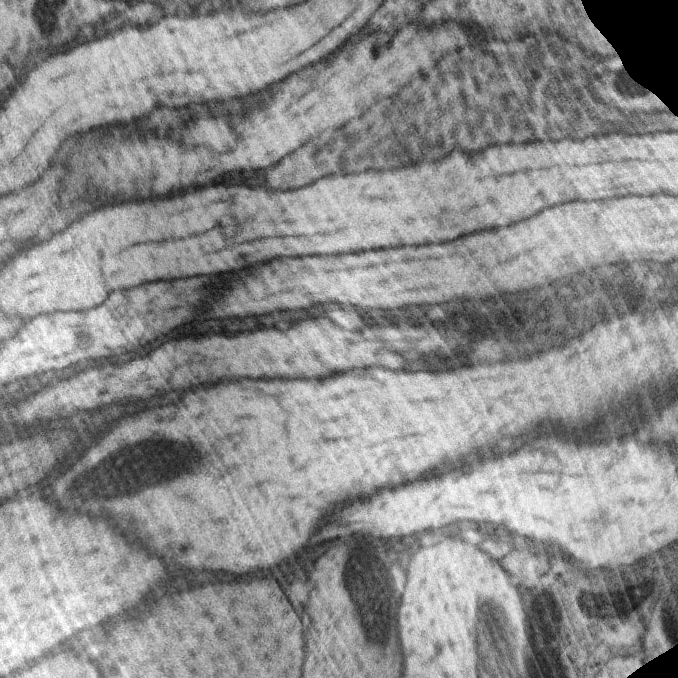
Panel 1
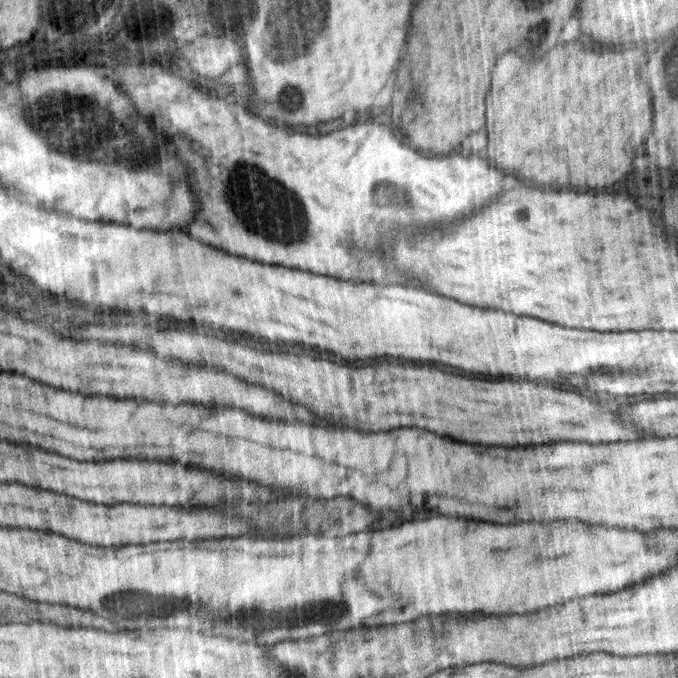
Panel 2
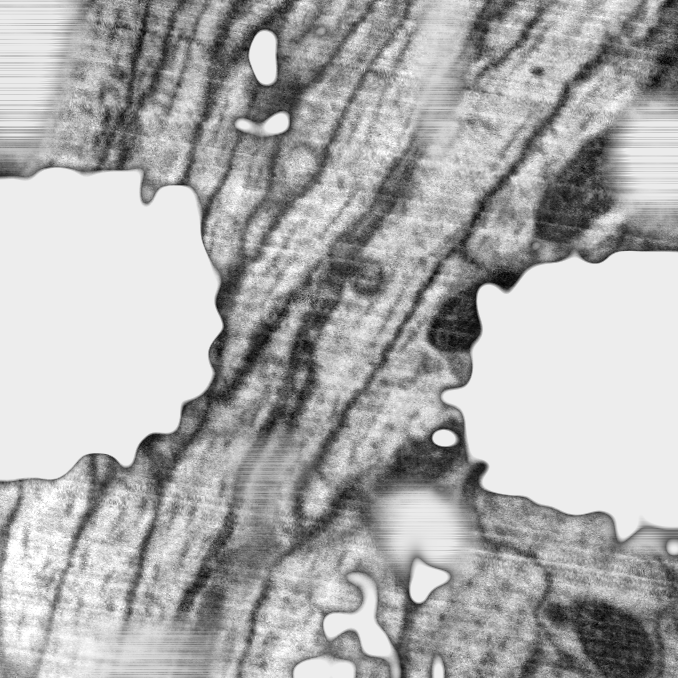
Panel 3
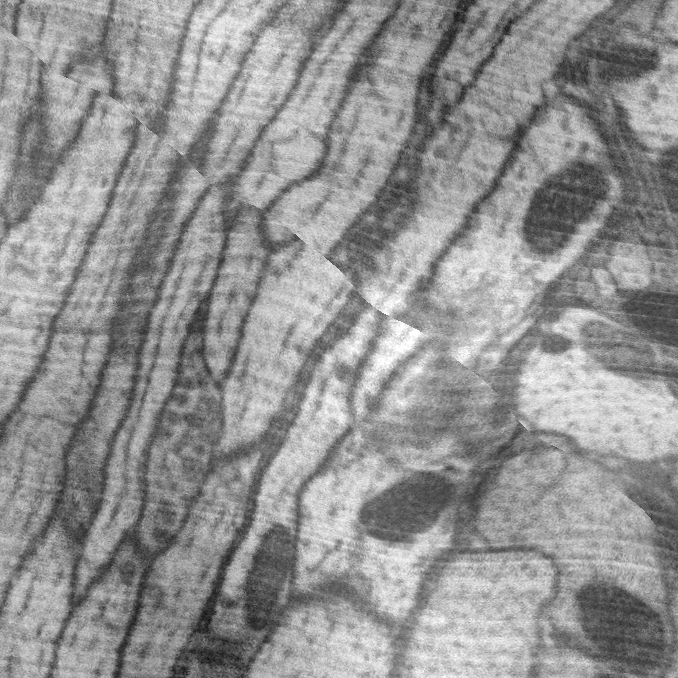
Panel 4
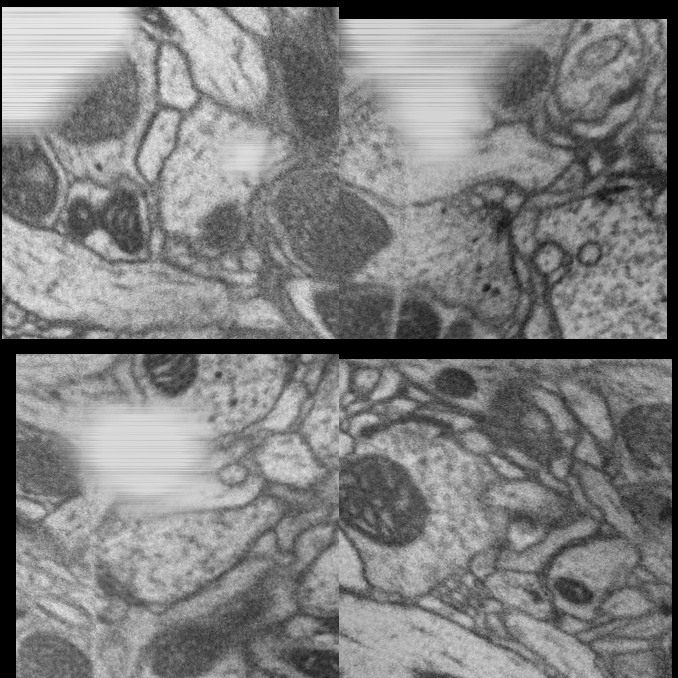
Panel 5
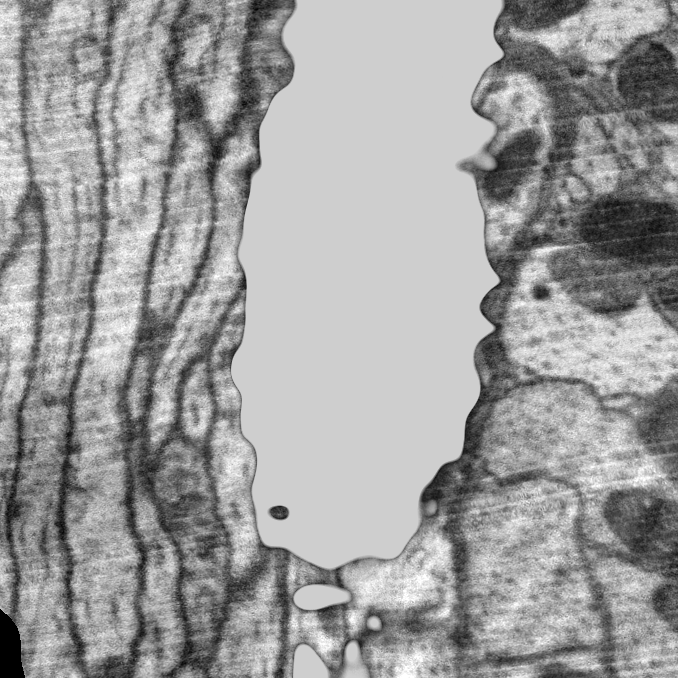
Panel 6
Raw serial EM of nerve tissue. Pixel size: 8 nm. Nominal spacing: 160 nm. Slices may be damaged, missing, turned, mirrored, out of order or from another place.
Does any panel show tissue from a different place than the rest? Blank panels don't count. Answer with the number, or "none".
5

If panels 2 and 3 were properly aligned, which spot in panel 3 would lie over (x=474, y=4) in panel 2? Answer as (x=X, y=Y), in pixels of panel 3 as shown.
(x=617, y=571)

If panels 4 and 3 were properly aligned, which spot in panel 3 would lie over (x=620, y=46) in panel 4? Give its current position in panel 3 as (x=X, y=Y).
(x=657, y=44)

